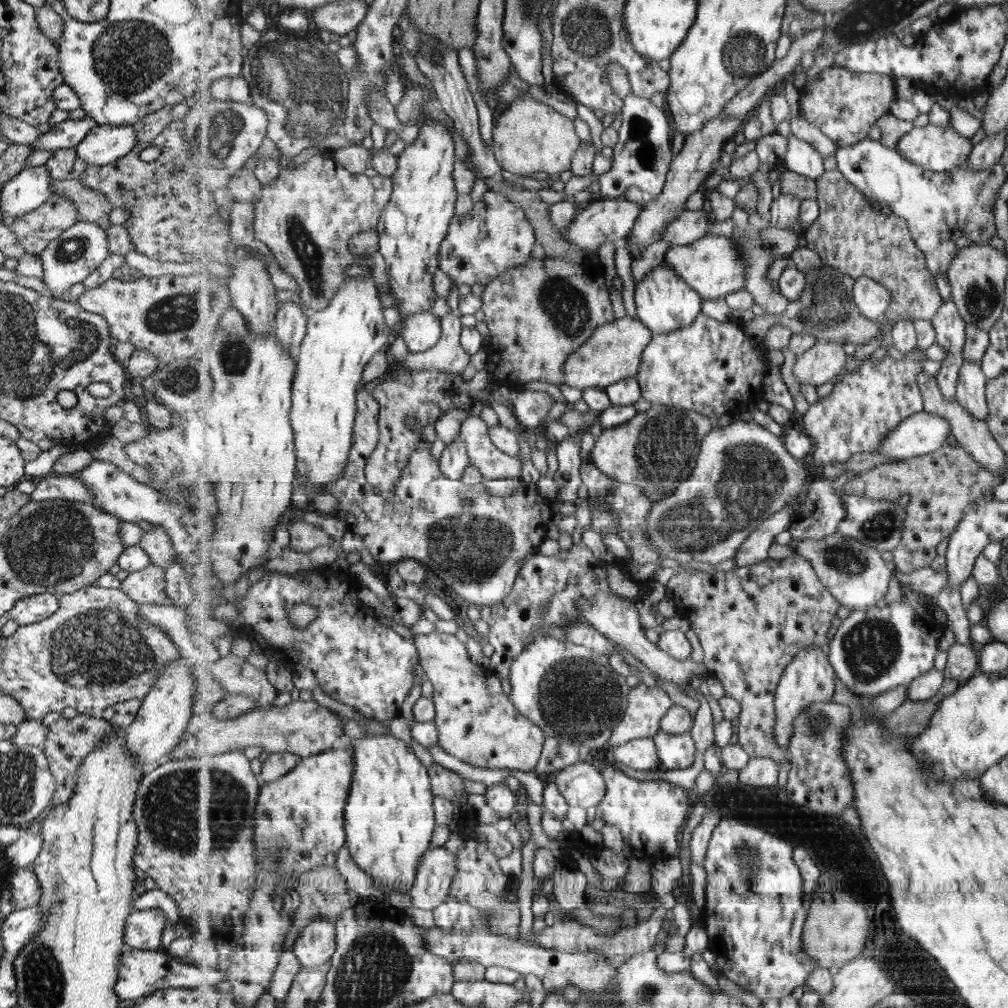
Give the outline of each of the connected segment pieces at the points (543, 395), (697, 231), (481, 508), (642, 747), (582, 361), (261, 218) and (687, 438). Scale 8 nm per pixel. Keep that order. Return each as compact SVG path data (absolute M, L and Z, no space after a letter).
M541 390L519 392L513 401L513 414L521 426L533 430L539 426L539 422L545 420L545 416L555 406L555 398L549 392Z
M706 206L697 212L686 211L667 228L662 240L673 246L685 246L705 238L709 224L715 224L711 210Z
M360 390L358 394L358 415L356 416L355 426L354 426L354 443L352 444L350 450L350 460L347 463L347 468L345 468L345 474L341 480L337 480L335 483L331 483L328 492L329 496L332 498L337 498L338 500L338 512L337 515L341 520L345 520L345 524L350 532L359 533L362 537L362 542L365 544L368 552L374 557L374 559L379 562L397 562L403 561L404 559L415 559L424 563L436 576L444 581L446 586L449 586L456 596L468 604L481 606L492 606L502 603L507 596L509 596L514 590L516 580L518 579L519 573L522 570L522 565L520 560L528 559L533 555L538 554L539 546L543 544L544 533L547 532L547 526L550 523L555 522L555 512L553 501L541 496L539 488L536 483L521 482L519 488L511 496L495 496L488 492L488 488L484 486L483 483L479 484L464 484L461 481L451 481L451 479L443 475L443 470L439 459L435 460L433 454L431 454L431 445L426 442L421 442L418 444L418 449L413 451L412 457L410 458L409 464L406 466L406 471L403 472L403 478L401 482L398 483L396 491L394 492L394 497L388 499L388 504L385 505L385 518L383 520L377 520L374 518L373 506L369 506L369 482L366 478L366 462L371 456L371 453L376 449L379 437L380 428L378 421L378 414L380 411L379 401L374 398L371 392L367 390Z
M636 739L608 752L616 760L635 770L662 768L660 756L653 739Z
M634 317L615 319L595 332L587 343L573 351L566 360L564 373L566 384L572 390L582 391L589 387L608 388L619 381L638 376L642 366L642 354L651 344L654 334L647 325Z
M317 152L298 167L283 169L273 184L263 187L263 198L255 202L255 236L272 252L285 274L295 277L300 284L300 301L309 307L308 314L330 306L334 296L350 282L345 270L356 264L359 256L351 253L350 240L363 231L377 230L383 211L390 204L394 180L390 176L355 174L337 163L327 152Z
M652 405L625 424L603 429L591 458L599 470L619 483L637 483L653 504L671 496L695 472L704 436L713 429L711 418L680 407Z

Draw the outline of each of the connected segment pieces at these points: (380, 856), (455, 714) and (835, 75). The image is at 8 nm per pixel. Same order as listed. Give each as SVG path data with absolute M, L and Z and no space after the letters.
M368 732L361 740L352 740L354 780L347 800L347 846L354 862L373 878L373 884L384 884L393 892L408 891L421 872L422 858L433 840L432 780L429 768L417 758L405 740L389 734Z
M443 631L413 638L420 662L434 687L439 746L471 766L490 769L536 770L545 750L546 734L535 721L527 719L503 690L501 677L490 667L475 664L463 652L463 642Z
M834 63L823 69L818 75L805 85L801 92L800 113L806 120L819 128L836 147L850 147L870 138L870 130L878 120L891 114L891 103L896 99L893 77L879 73L856 73L842 64Z

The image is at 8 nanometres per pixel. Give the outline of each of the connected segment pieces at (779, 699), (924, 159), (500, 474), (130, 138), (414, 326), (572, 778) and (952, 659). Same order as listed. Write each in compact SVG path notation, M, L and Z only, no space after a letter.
M821 645L807 647L794 656L778 686L775 698L775 710L777 711L775 736L777 736L777 744L787 752L789 752L791 738L795 734L794 720L802 715L803 711L811 709L815 704L829 702L835 696L833 694L835 692L835 673L836 670Z
M928 123L920 127L913 127L905 133L896 144L896 149L911 162L933 172L947 172L955 167L966 164L974 150L970 138L960 136L949 126L937 126Z
M468 416L459 435L466 444L470 464L481 471L484 481L521 479L521 460L494 445L489 426L481 416Z
M131 125L92 126L74 146L76 156L87 165L103 166L125 156L137 142Z
M431 310L415 313L407 319L403 328L403 340L409 351L428 351L439 343L443 334L443 326L440 318L434 316Z
M579 761L551 776L567 803L583 809L600 807L605 798L606 780L596 763Z
M966 644L951 646L947 651L947 662L943 671L947 680L969 682L975 677L975 672L981 670L979 651Z

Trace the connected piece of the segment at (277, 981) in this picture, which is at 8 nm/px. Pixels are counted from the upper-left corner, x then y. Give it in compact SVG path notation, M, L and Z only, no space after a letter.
M283 951L280 958L268 991L274 999L273 1004L278 1006L286 1001L297 975L304 969L294 951Z

